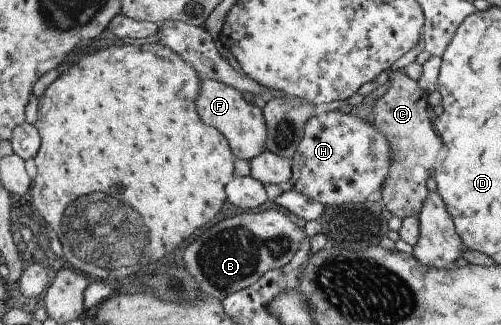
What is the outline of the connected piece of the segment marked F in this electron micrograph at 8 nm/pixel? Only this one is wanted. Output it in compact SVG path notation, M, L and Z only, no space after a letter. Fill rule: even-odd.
M202 78L196 96L196 114L205 125L215 128L226 138L234 159L249 161L265 151L266 126L261 110L256 105L246 102L242 94L232 86Z

